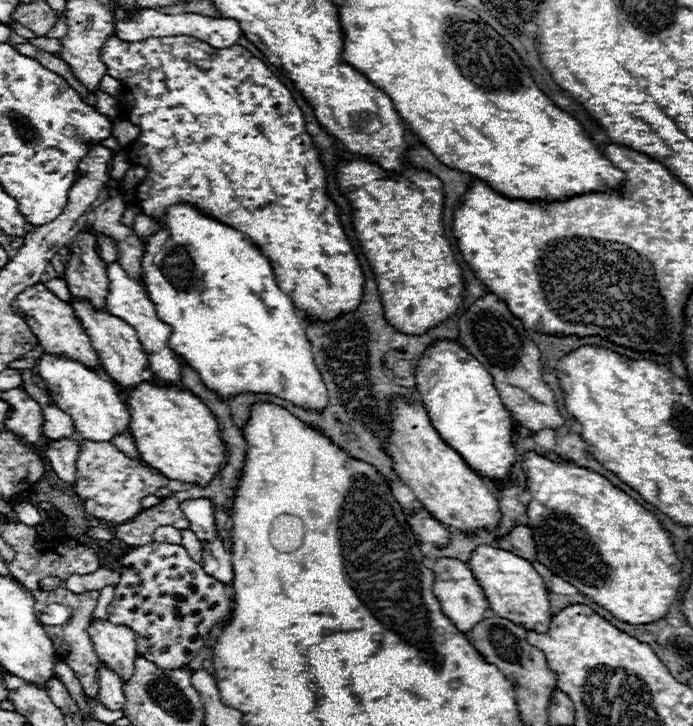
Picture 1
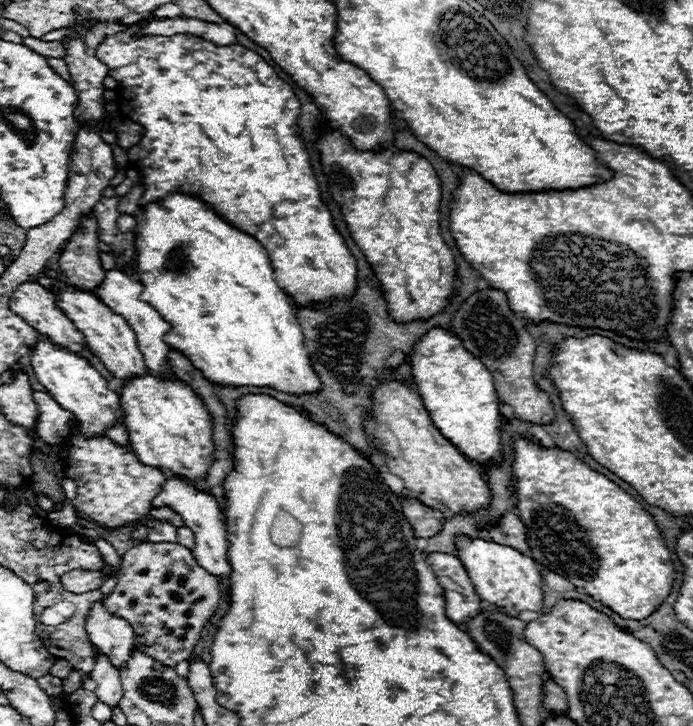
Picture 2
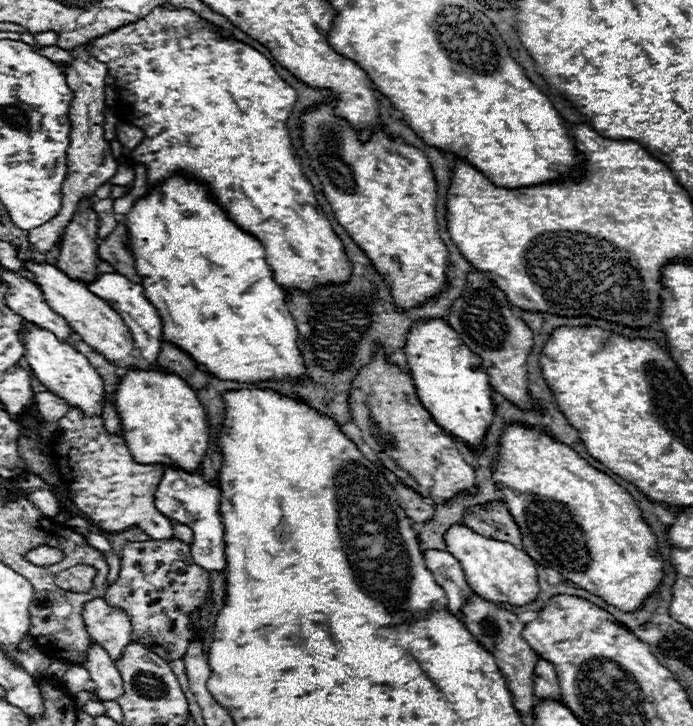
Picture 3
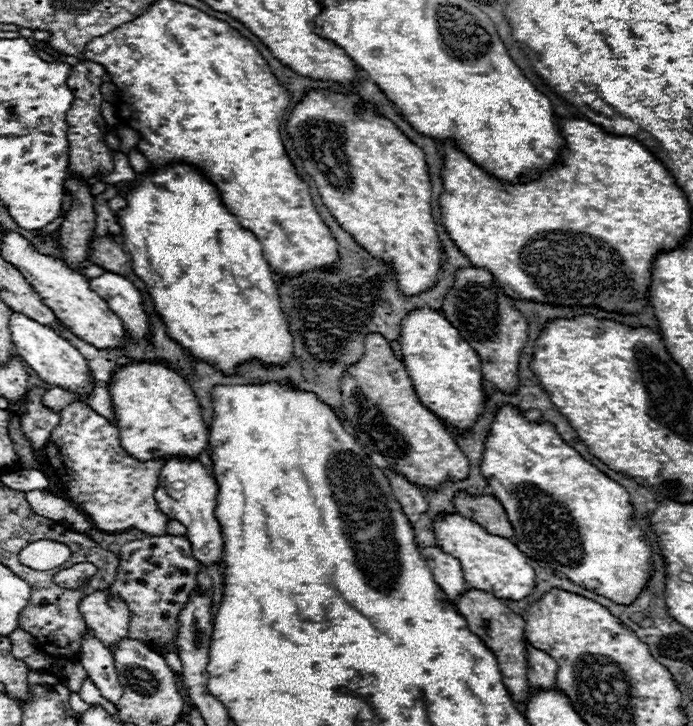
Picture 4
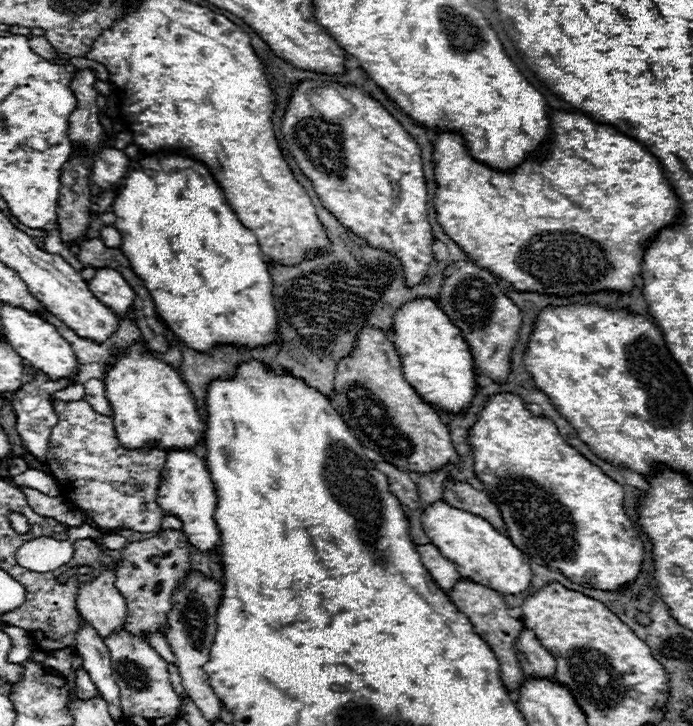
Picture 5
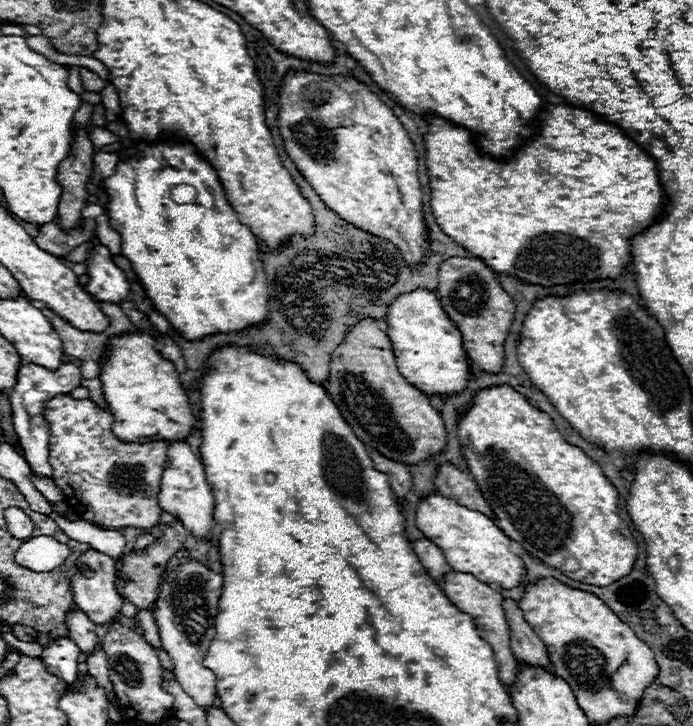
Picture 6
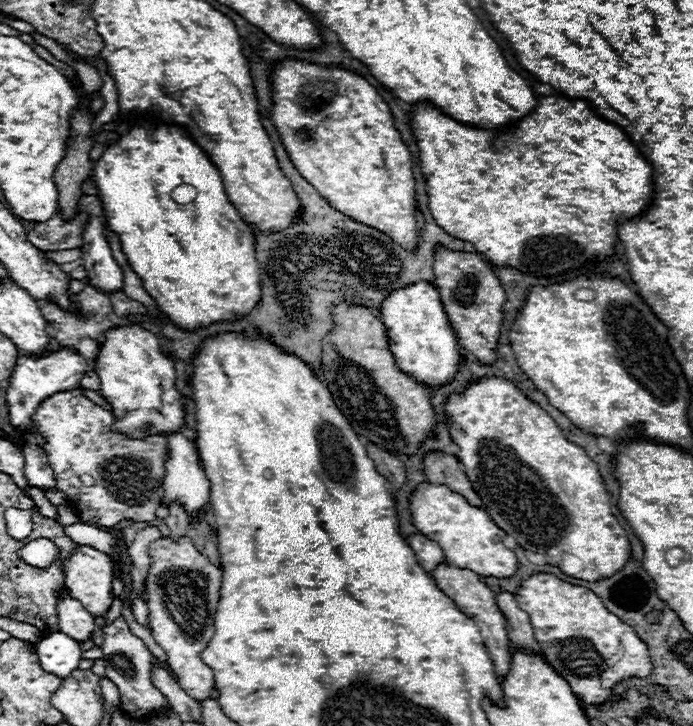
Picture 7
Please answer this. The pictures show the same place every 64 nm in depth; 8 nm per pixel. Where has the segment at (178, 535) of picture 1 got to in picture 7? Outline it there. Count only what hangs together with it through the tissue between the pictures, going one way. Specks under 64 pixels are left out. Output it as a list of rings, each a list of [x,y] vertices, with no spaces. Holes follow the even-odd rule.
[[[82,388],[70,392],[58,392],[44,400],[34,414],[34,422],[40,434],[46,438],[44,450],[48,464],[54,470],[56,488],[62,490],[70,502],[76,504],[78,516],[82,522],[96,524],[102,528],[114,528],[122,520],[132,522],[152,522],[156,520],[156,508],[162,502],[162,478],[166,462],[166,438],[164,436],[146,436],[144,440],[130,440],[124,434],[112,430],[114,414],[100,408],[82,396]]]

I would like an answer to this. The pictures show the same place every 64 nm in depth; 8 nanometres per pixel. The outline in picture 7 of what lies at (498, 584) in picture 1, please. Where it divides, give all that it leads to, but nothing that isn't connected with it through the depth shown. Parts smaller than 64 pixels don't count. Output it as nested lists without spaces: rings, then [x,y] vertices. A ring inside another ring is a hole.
[[[430,482],[420,484],[418,490],[412,492],[410,512],[412,524],[430,540],[436,540],[442,546],[444,556],[450,564],[464,570],[472,570],[478,576],[510,578],[516,574],[520,562],[516,554],[504,546],[506,532],[498,528],[484,510],[470,506],[462,496],[448,490],[446,486]]]

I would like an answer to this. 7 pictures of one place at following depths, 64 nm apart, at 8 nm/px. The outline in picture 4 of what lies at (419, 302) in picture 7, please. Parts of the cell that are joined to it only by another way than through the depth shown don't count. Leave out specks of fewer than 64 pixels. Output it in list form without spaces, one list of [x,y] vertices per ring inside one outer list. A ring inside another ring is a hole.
[[[422,308],[404,318],[398,344],[402,348],[406,370],[422,404],[438,414],[446,426],[460,432],[472,430],[472,426],[484,414],[484,376],[480,372],[480,360],[476,352],[462,340],[460,332],[440,312]]]

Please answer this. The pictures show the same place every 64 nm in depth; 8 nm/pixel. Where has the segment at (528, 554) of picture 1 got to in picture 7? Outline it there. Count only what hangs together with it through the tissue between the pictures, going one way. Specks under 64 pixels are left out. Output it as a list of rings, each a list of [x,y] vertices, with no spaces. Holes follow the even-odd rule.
[[[440,452],[426,454],[424,466],[426,466],[426,476],[430,482],[446,484],[446,488],[450,488],[452,492],[466,496],[466,500],[470,500],[470,504],[474,504],[476,508],[482,508],[480,496],[474,492],[466,472],[462,470],[462,466],[458,464],[458,460],[454,456],[440,454]]]

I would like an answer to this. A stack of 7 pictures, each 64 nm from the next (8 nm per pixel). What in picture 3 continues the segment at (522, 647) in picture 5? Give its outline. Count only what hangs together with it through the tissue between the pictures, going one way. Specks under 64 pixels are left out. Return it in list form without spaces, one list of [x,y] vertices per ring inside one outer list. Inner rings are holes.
[[[538,660],[536,666],[536,678],[534,678],[534,694],[540,700],[558,700],[562,702],[562,690],[558,686],[558,678],[554,672],[554,666],[546,660]]]

